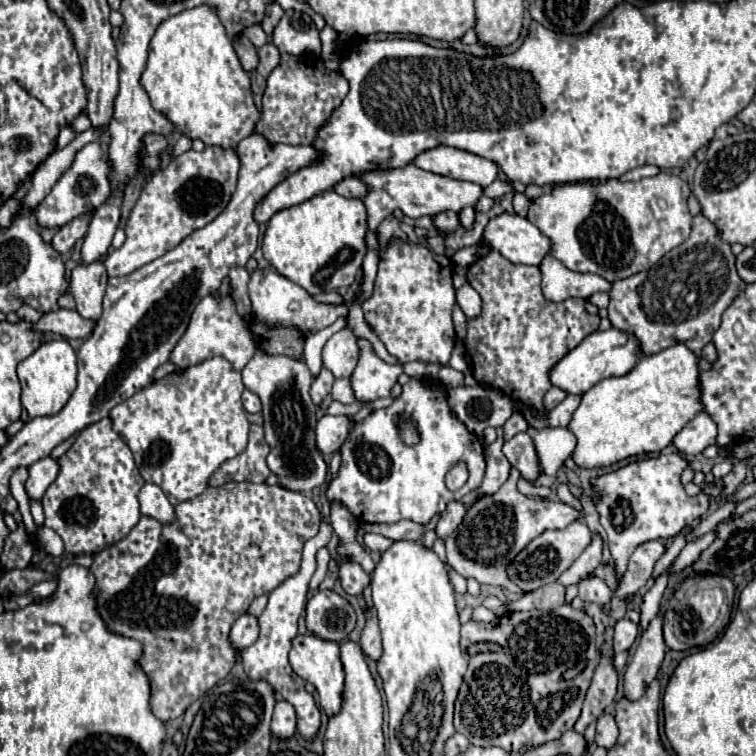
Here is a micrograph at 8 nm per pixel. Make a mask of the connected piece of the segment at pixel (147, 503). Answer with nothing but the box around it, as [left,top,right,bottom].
[138,484,174,522]

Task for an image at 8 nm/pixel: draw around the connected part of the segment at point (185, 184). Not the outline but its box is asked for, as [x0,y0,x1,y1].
[106,146,240,276]

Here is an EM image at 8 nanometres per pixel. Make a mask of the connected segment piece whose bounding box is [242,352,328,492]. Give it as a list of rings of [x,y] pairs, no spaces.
[[[256,352],[242,370],[242,382],[262,400],[266,442],[272,448],[266,462],[268,468],[278,476],[280,486],[296,492],[310,492],[312,488],[324,484],[328,470],[314,442],[316,406],[312,404],[308,394],[308,388],[312,384],[312,374],[308,366],[288,356],[268,356]]]

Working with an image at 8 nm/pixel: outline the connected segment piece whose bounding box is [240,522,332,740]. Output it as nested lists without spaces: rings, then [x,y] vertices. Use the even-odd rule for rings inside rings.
[[[322,522],[320,524],[320,532],[310,538],[304,546],[304,554],[302,554],[302,568],[296,576],[288,578],[286,582],[282,582],[272,594],[270,594],[270,600],[268,600],[268,606],[266,610],[262,612],[262,616],[258,618],[258,624],[260,624],[260,636],[258,640],[244,648],[240,652],[240,660],[242,660],[242,666],[244,666],[244,672],[250,680],[266,680],[272,684],[272,688],[280,694],[280,698],[288,700],[294,710],[296,710],[296,718],[298,718],[298,732],[306,738],[306,740],[314,740],[318,730],[320,730],[320,724],[322,724],[322,716],[320,716],[320,710],[312,698],[312,694],[308,694],[304,690],[304,680],[300,676],[294,674],[294,670],[290,668],[290,662],[288,662],[288,652],[290,652],[290,646],[292,646],[292,638],[298,634],[298,618],[300,614],[304,612],[306,608],[306,596],[308,596],[308,584],[310,584],[310,578],[316,570],[316,552],[320,548],[324,548],[328,544],[332,536],[332,526],[328,522]]]

